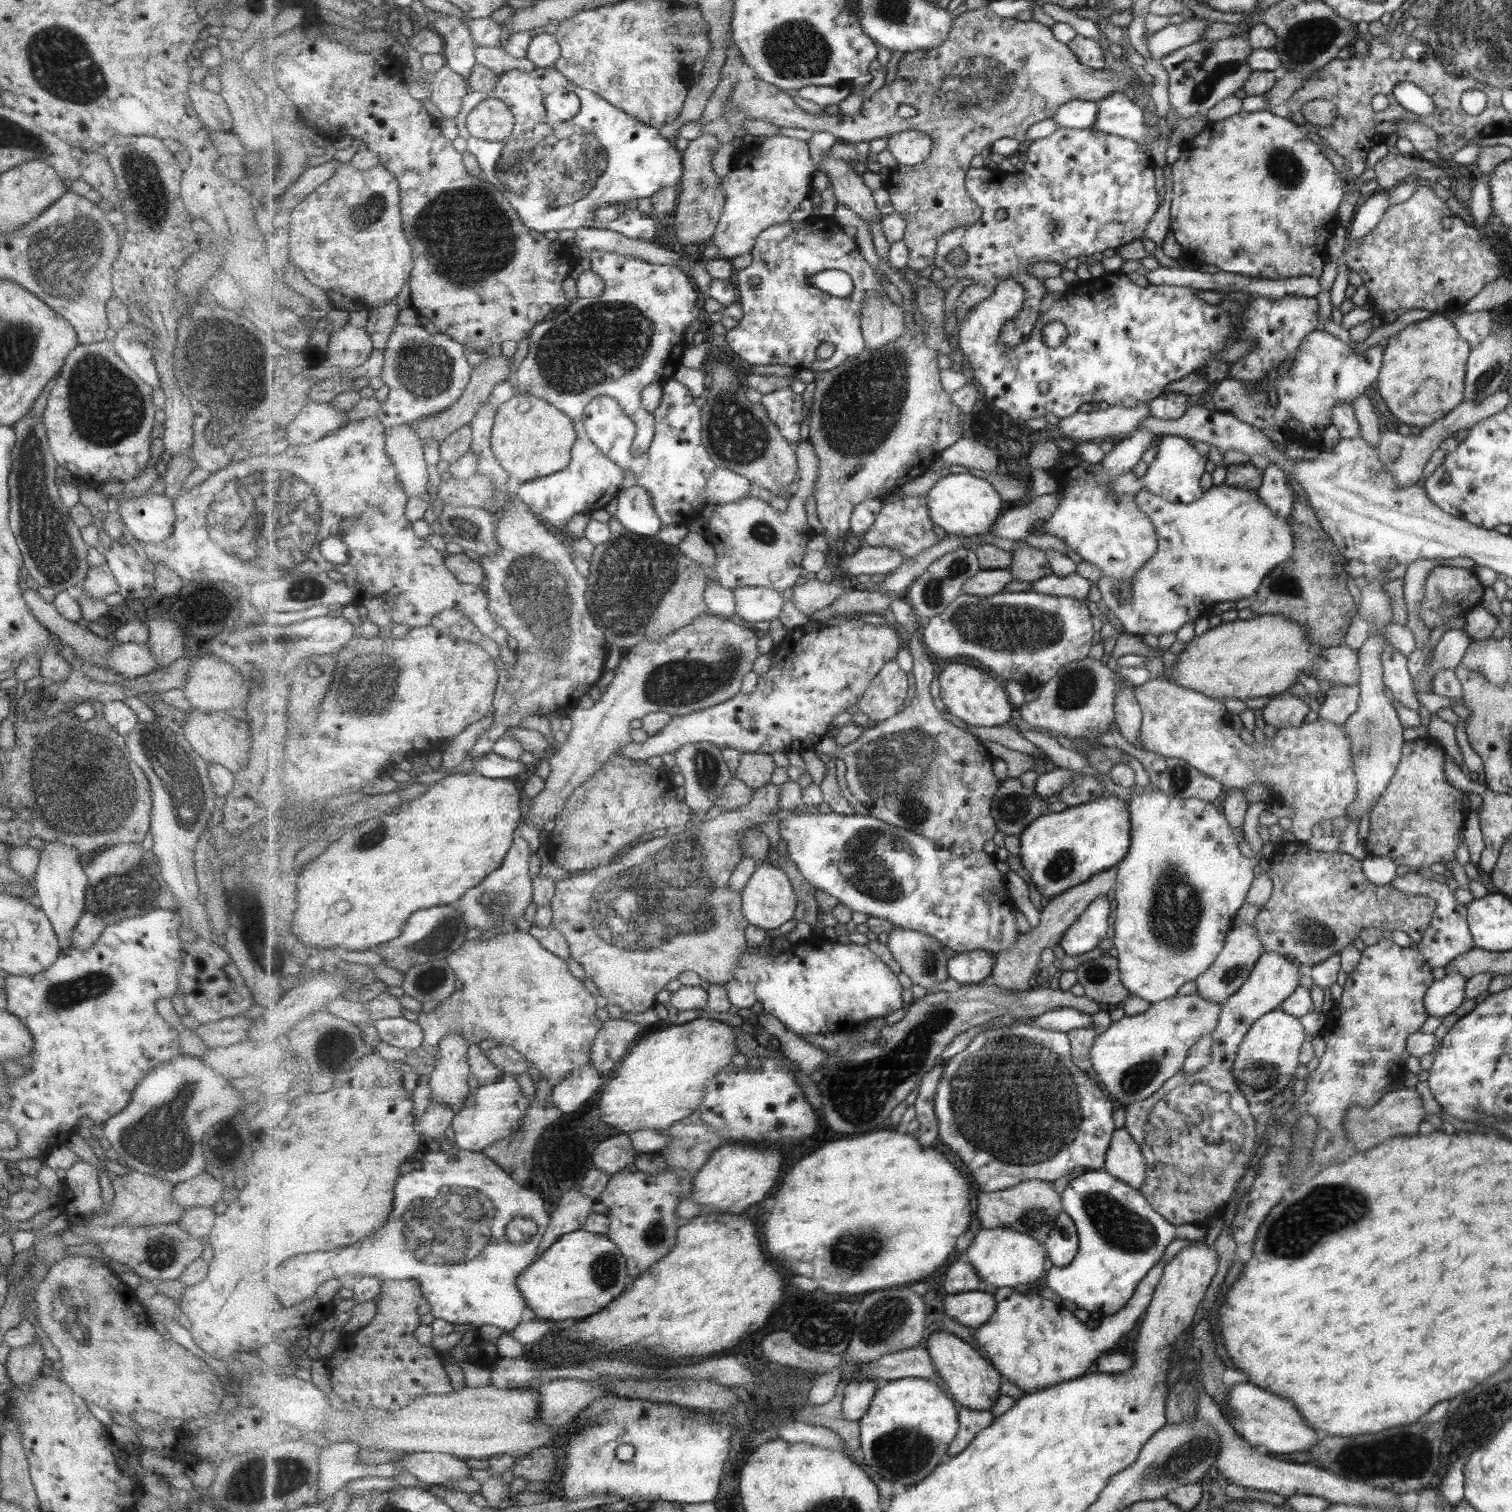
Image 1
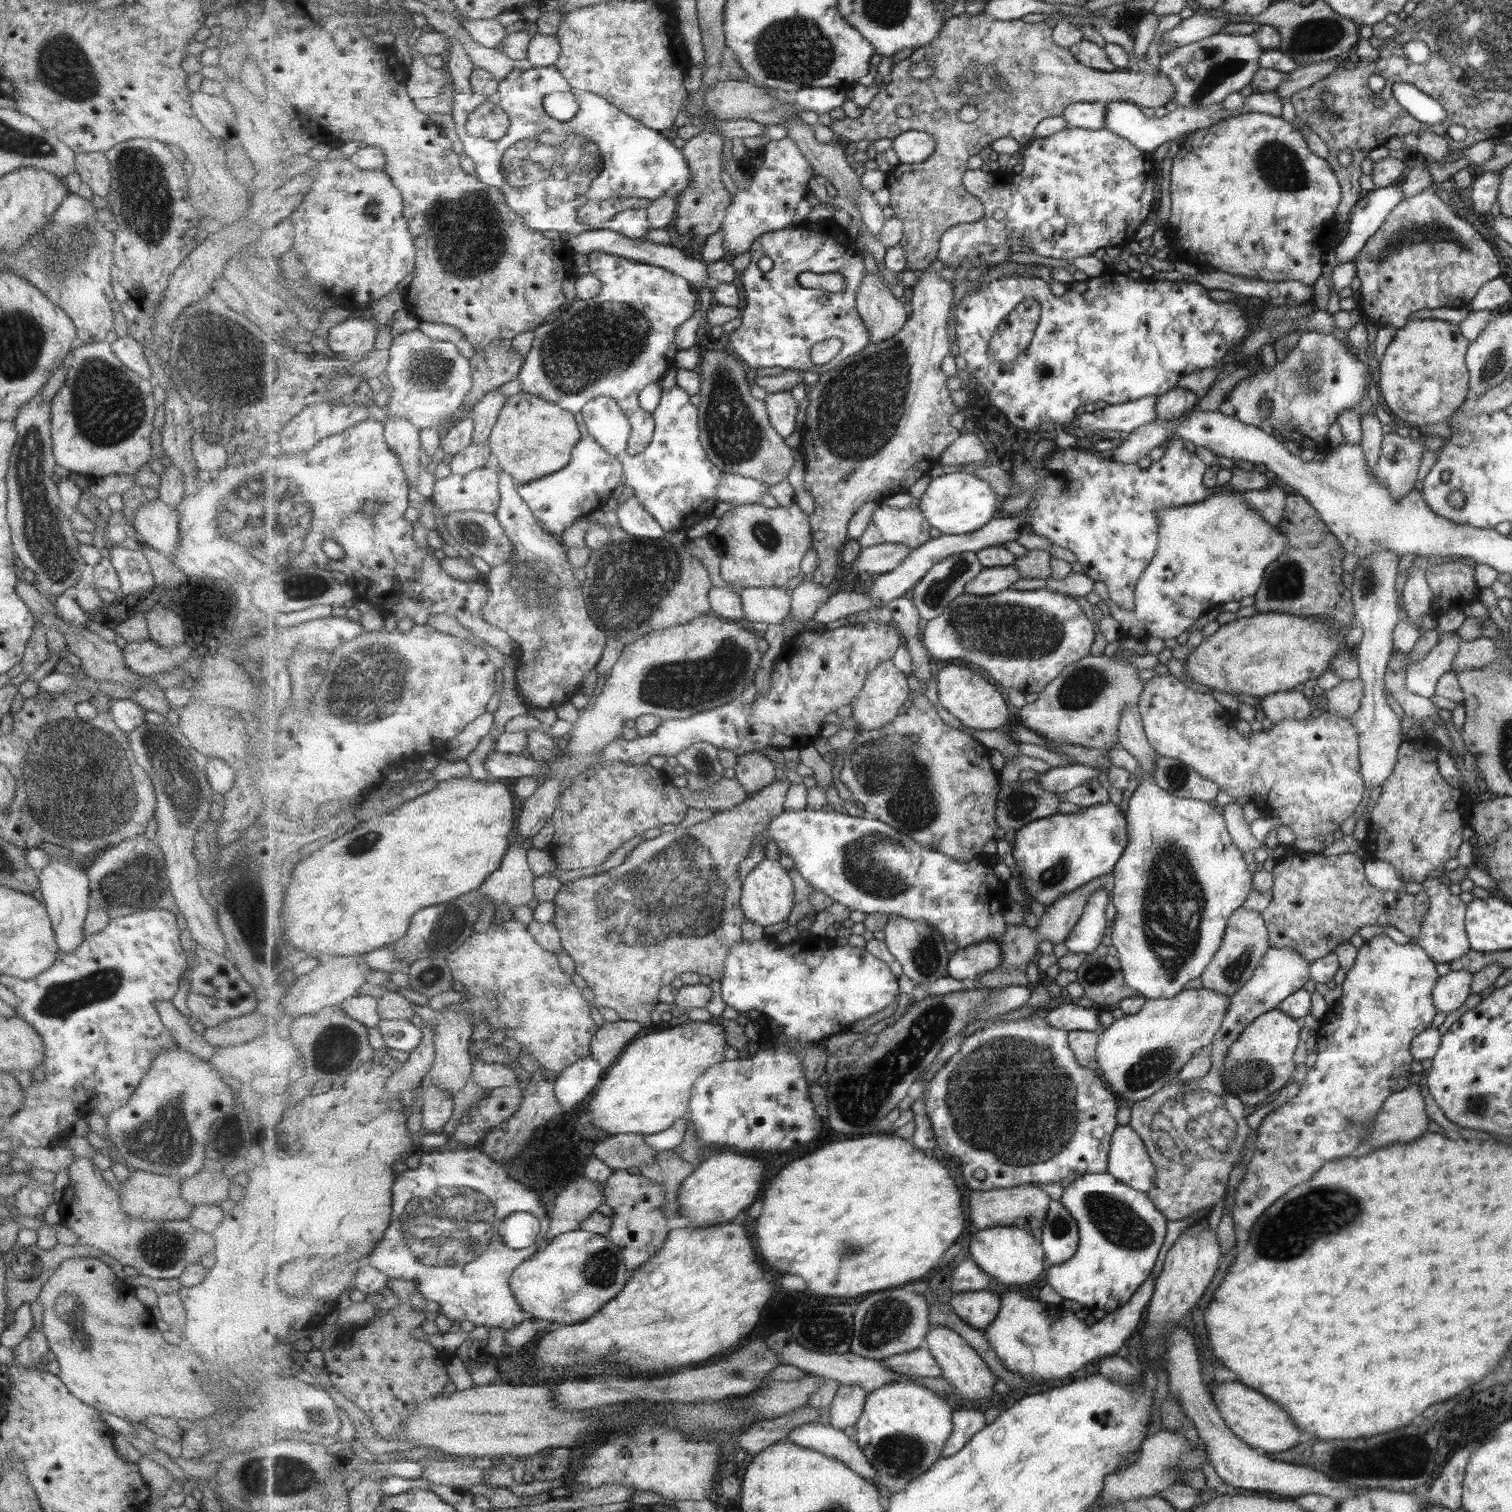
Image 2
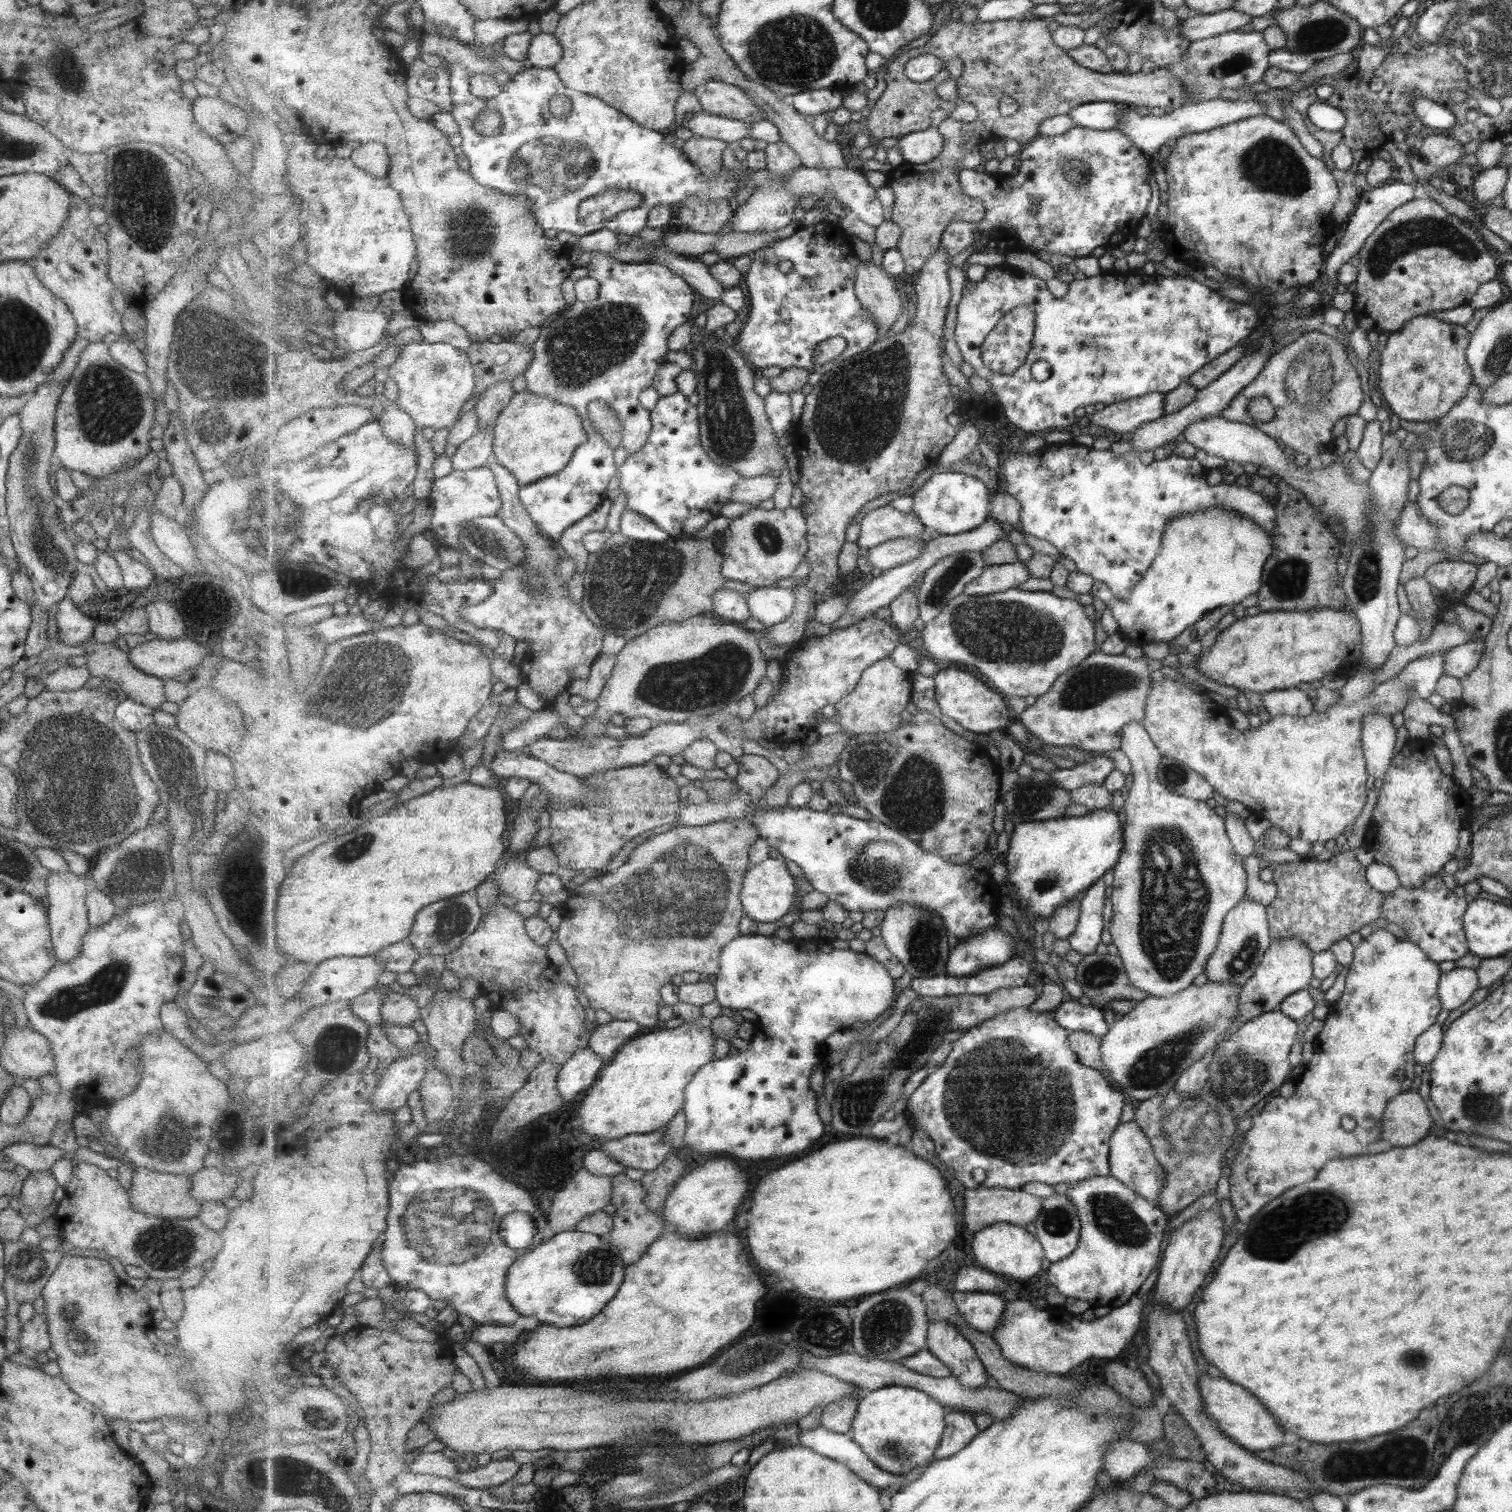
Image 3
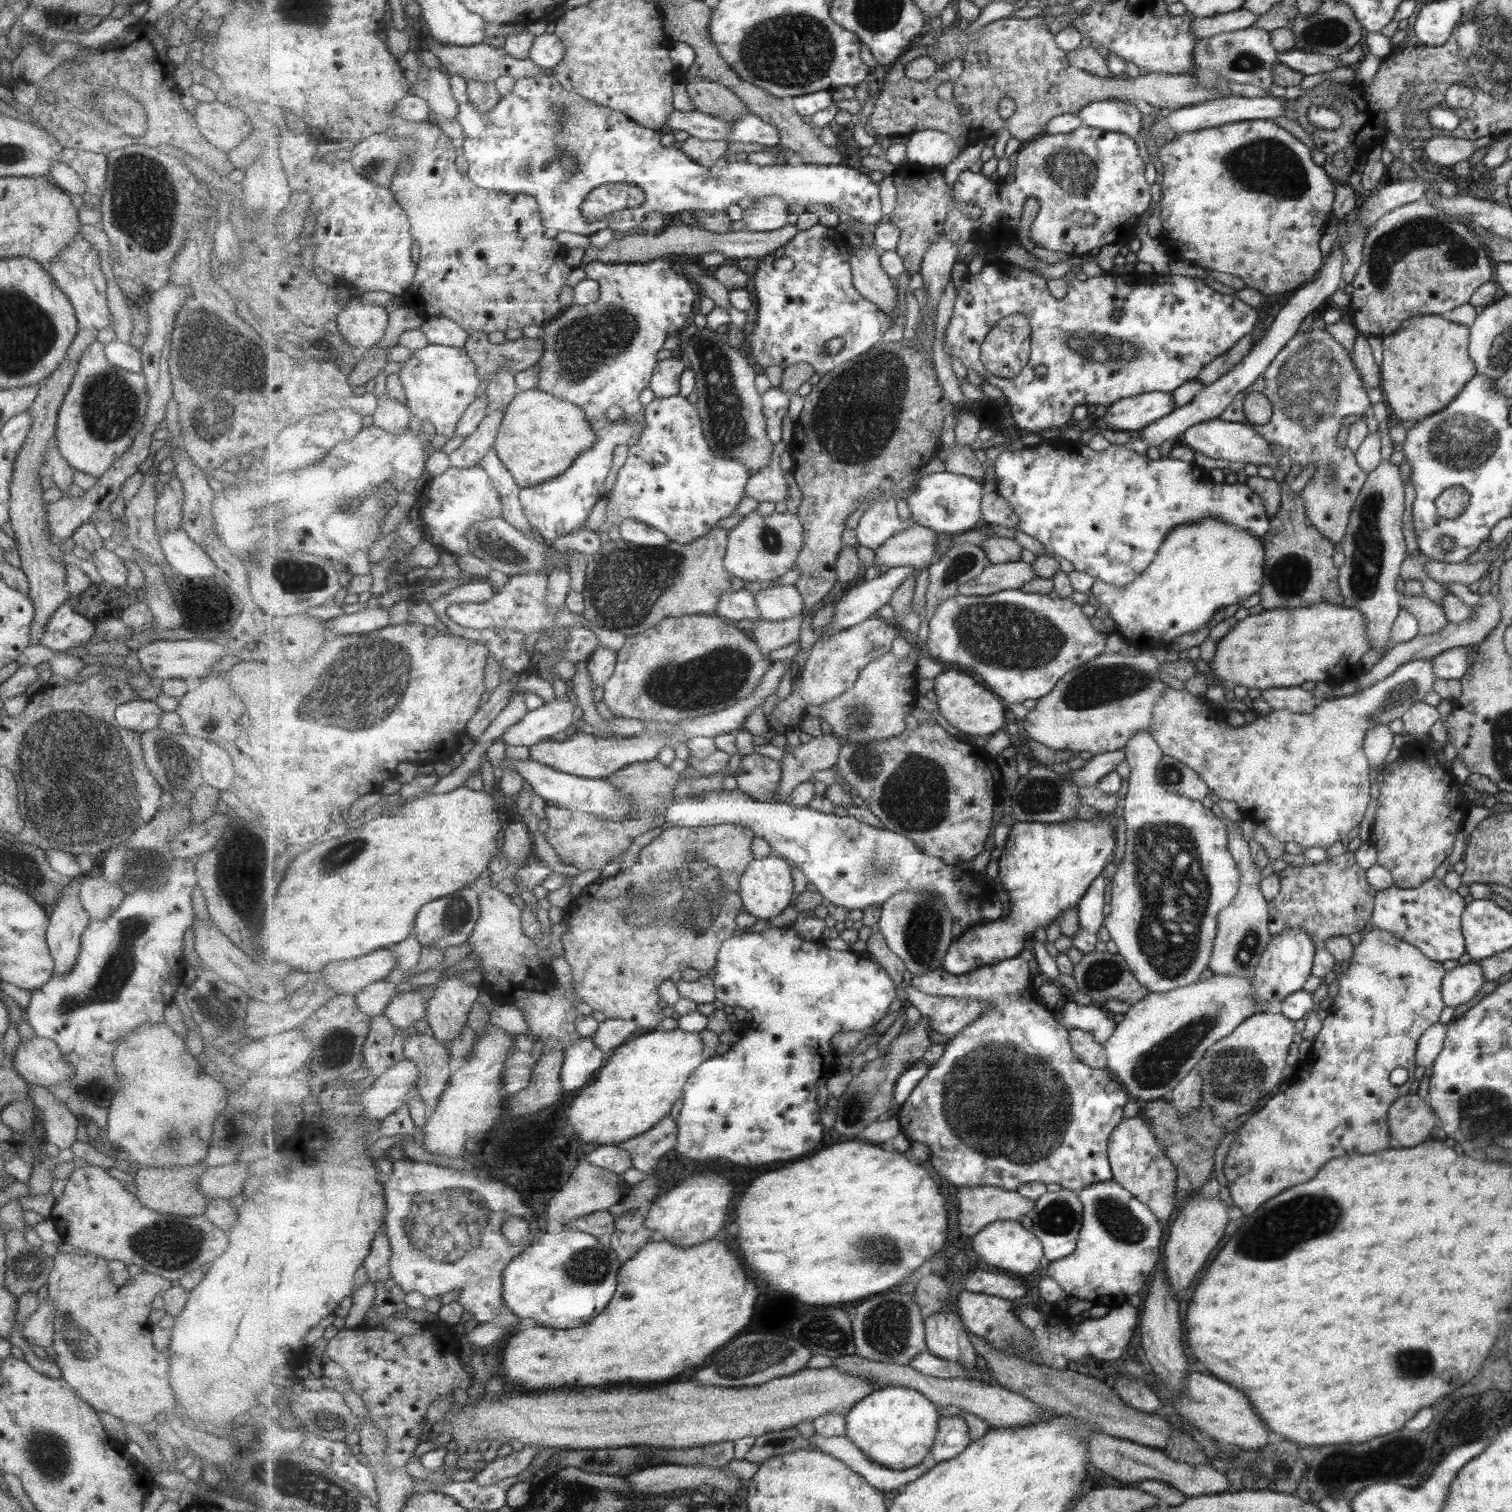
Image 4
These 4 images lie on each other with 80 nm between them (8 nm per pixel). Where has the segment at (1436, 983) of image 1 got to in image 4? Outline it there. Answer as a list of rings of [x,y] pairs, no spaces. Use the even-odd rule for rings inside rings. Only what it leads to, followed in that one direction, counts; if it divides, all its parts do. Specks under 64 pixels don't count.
[[[1476,962],[1457,965],[1447,971],[1440,982],[1440,994],[1443,996],[1444,1006],[1455,1008],[1465,1004],[1475,996],[1483,983],[1483,971]]]

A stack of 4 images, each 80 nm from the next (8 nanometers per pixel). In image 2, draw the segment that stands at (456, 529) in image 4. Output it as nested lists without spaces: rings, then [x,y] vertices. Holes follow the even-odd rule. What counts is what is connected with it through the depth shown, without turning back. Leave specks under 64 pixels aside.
[[[485,466],[469,474],[461,475],[452,473],[447,478],[438,479],[432,498],[442,512],[441,516],[436,518],[437,522],[443,522],[445,528],[446,518],[452,512],[466,510],[496,513],[502,501],[499,468]]]

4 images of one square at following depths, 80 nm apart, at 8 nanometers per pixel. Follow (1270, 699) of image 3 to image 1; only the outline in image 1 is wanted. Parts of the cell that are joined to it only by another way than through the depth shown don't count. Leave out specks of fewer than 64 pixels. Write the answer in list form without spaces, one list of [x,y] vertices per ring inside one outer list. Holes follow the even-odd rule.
[[[1289,694],[1273,697],[1275,698],[1262,708],[1261,723],[1269,724],[1277,730],[1301,726],[1303,717],[1313,706]]]

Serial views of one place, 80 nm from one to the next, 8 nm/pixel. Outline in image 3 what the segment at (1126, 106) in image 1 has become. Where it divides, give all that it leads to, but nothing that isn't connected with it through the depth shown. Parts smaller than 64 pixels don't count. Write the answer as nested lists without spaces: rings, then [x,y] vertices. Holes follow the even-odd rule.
[[[1218,97],[1209,101],[1200,101],[1197,103],[1185,102],[1177,109],[1169,114],[1152,116],[1146,113],[1137,115],[1138,108],[1128,106],[1125,110],[1121,110],[1121,124],[1117,126],[1117,130],[1121,134],[1128,136],[1129,140],[1135,144],[1137,148],[1144,151],[1145,154],[1155,154],[1159,151],[1159,147],[1167,142],[1169,138],[1175,138],[1206,132],[1218,127],[1229,125],[1244,118],[1255,117],[1265,114],[1265,106],[1263,103],[1250,99],[1249,101],[1229,101],[1228,99],[1219,99]]]

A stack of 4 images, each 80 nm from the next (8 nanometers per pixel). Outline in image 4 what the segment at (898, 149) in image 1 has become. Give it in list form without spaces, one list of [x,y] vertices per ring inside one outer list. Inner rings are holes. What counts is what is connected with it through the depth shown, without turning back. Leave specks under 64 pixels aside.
[[[928,129],[908,136],[907,159],[923,167],[949,166],[959,153],[959,143],[945,132]]]

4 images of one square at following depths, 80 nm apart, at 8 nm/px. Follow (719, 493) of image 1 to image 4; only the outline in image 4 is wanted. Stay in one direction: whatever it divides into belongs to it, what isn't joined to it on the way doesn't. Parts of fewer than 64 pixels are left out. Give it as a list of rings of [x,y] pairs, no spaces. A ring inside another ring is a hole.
[[[781,456],[773,458],[767,468],[751,474],[746,484],[745,494],[759,503],[786,501],[789,488],[781,470]]]

